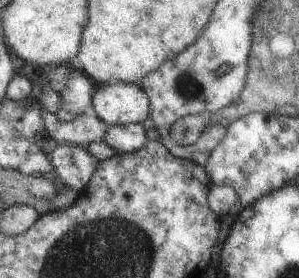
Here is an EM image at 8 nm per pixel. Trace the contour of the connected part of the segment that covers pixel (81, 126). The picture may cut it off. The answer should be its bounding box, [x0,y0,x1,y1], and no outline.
[42,113,108,147]

